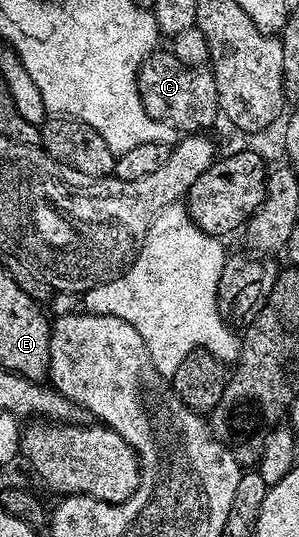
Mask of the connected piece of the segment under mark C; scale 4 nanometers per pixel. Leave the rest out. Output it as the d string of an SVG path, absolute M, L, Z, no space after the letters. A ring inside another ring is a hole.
M157 50L146 57L140 63L138 83L140 99L148 115L167 122L173 129L176 127L180 134L203 133L211 129L221 115L215 76L207 67L183 64L172 50Z

